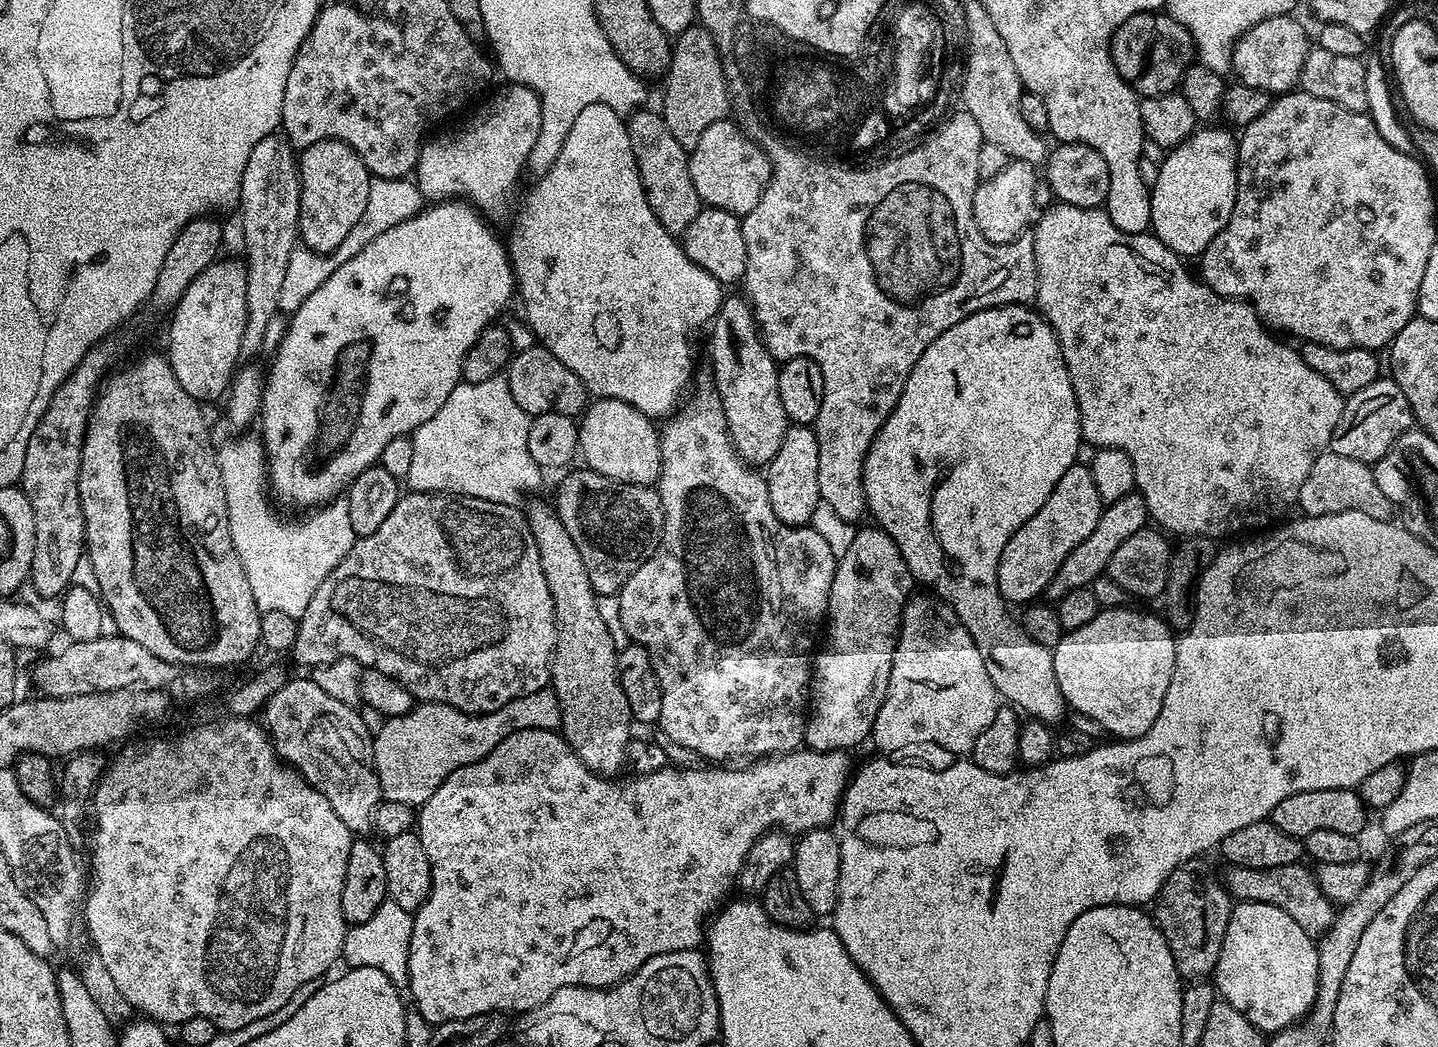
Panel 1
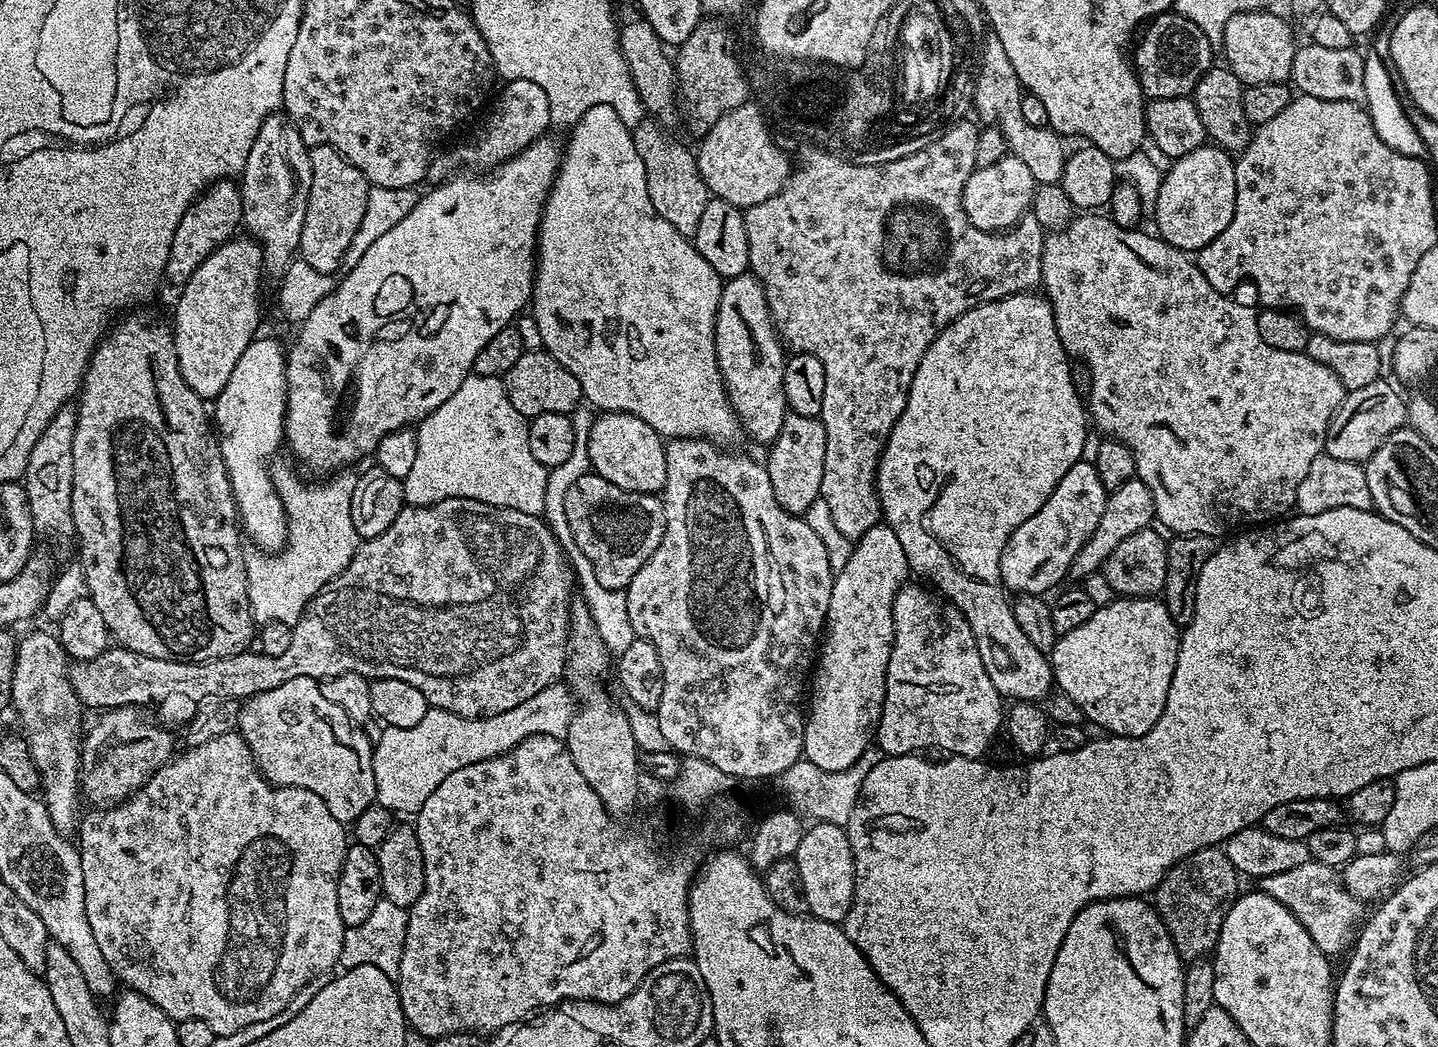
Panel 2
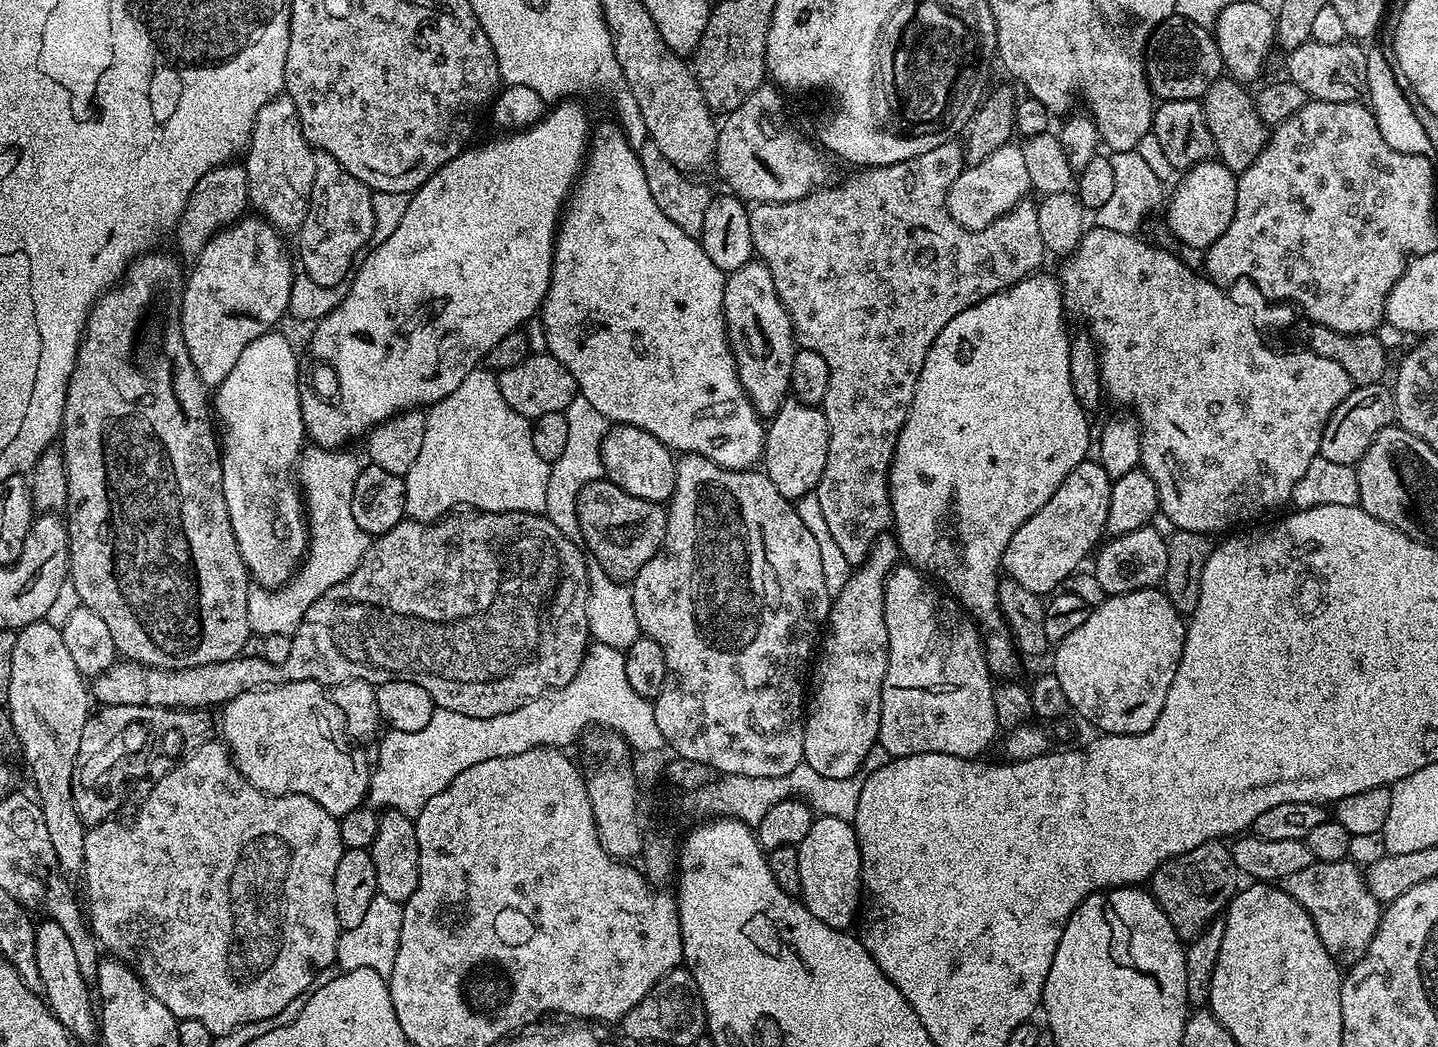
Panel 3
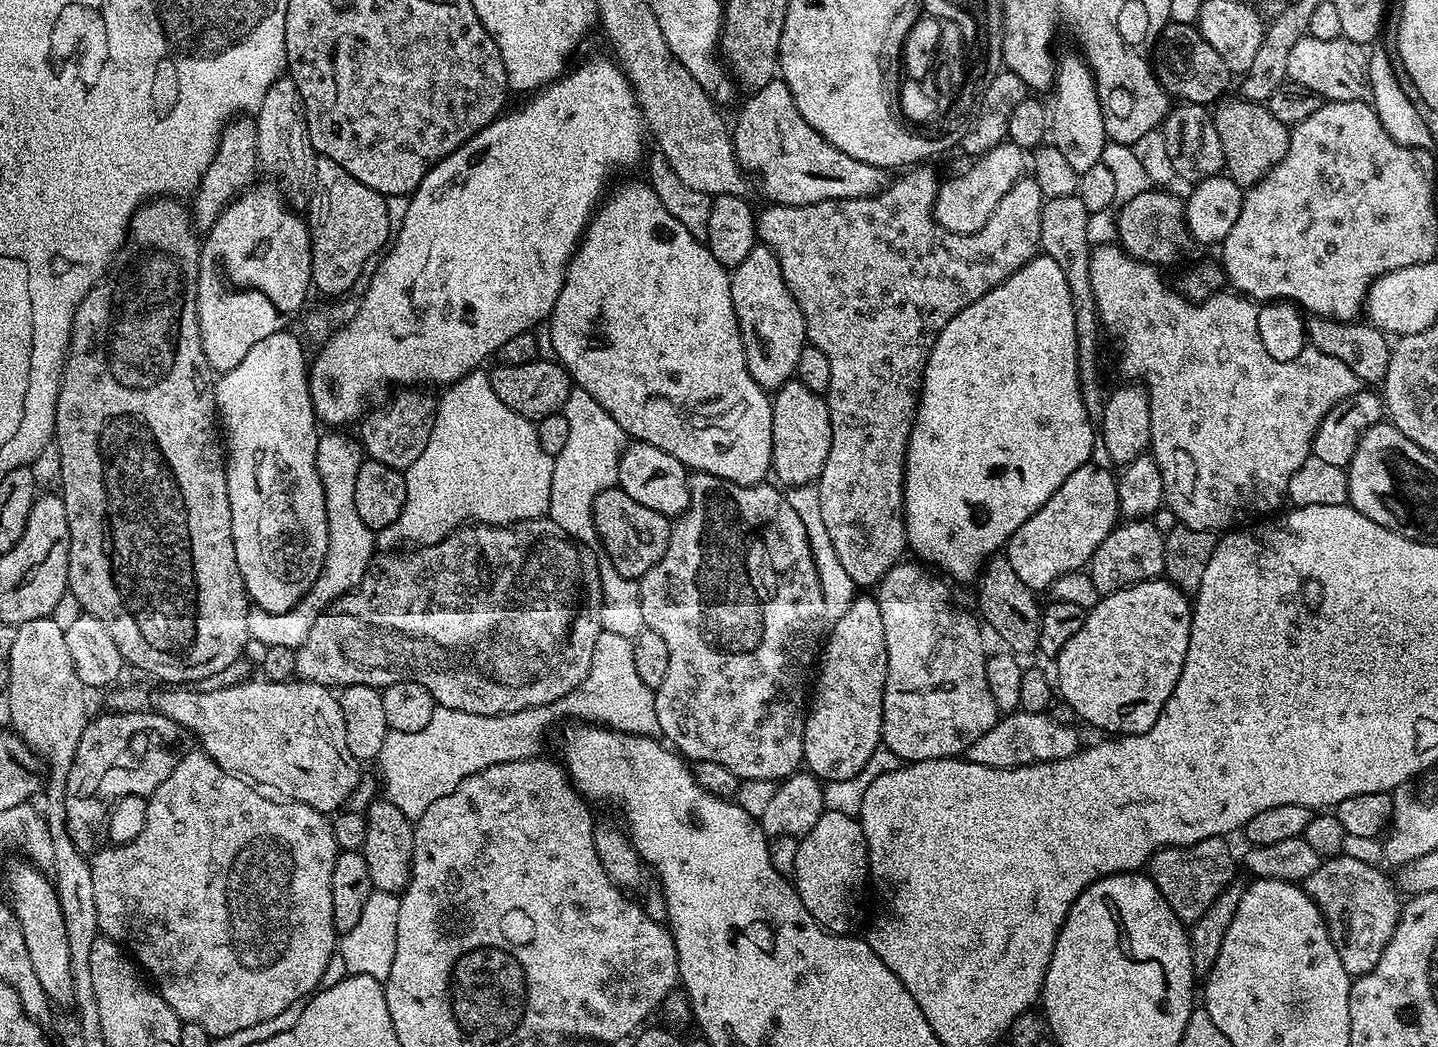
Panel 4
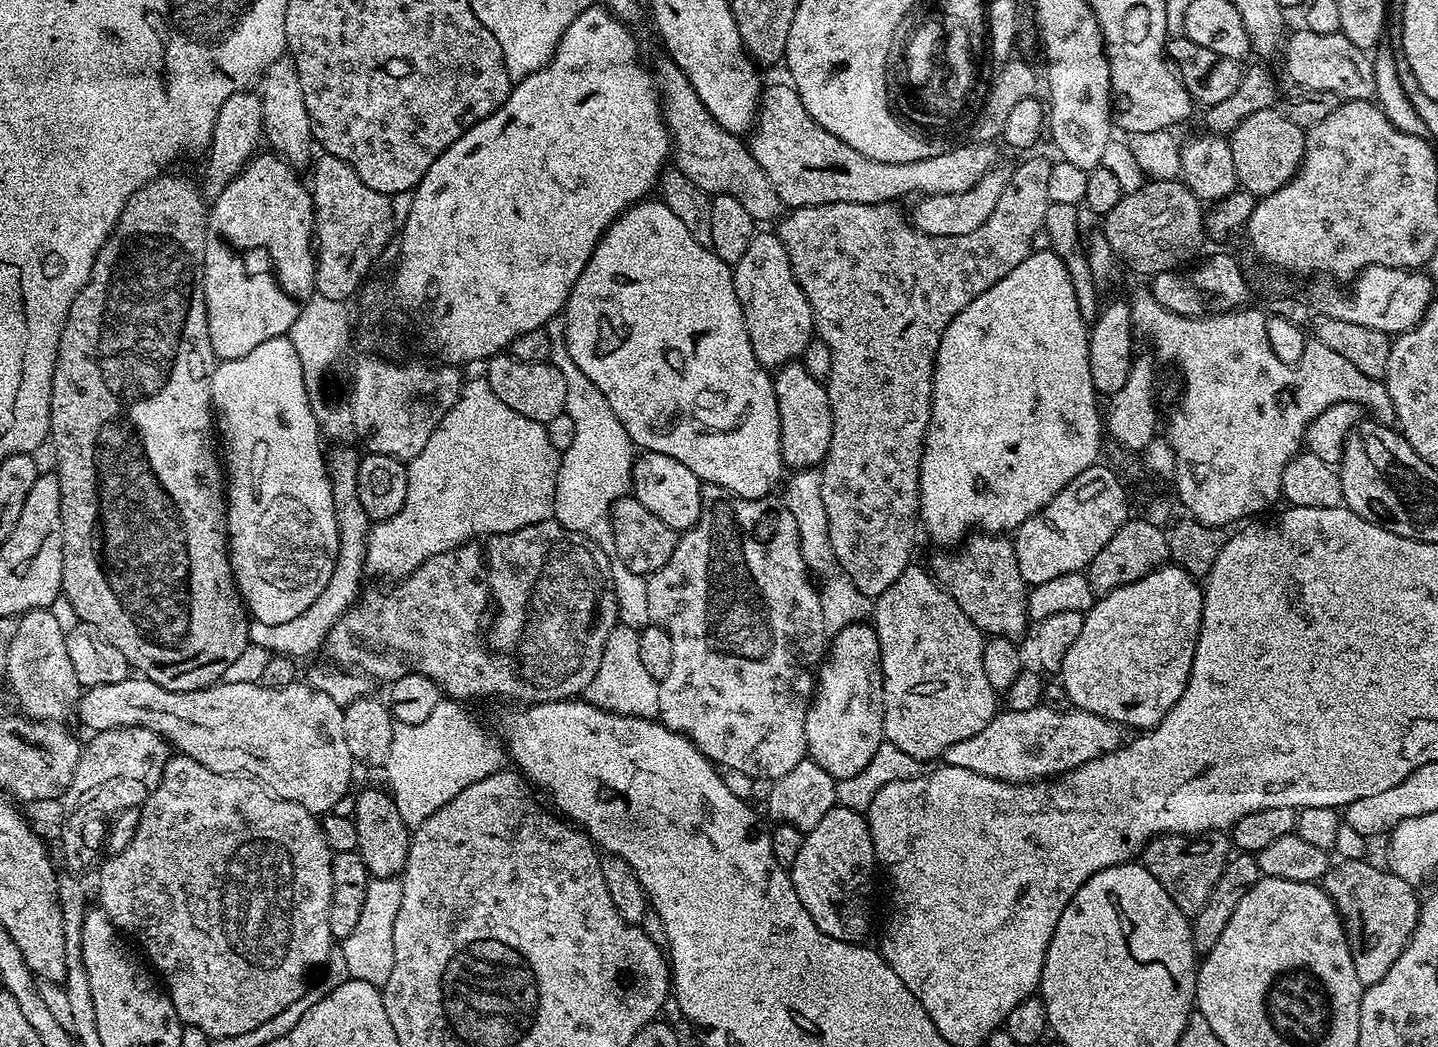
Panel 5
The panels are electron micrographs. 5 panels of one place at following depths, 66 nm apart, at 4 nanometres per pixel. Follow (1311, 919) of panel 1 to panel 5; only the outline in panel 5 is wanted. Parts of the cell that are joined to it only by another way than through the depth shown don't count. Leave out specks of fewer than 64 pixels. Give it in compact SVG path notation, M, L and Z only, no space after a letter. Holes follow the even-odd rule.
M1364 860L1333 863L1324 876L1322 887L1336 904L1344 924L1344 932L1352 946L1354 970L1358 970L1361 985L1382 982L1416 928L1422 903L1421 897L1416 897L1417 889L1389 872L1387 867L1375 868Z

